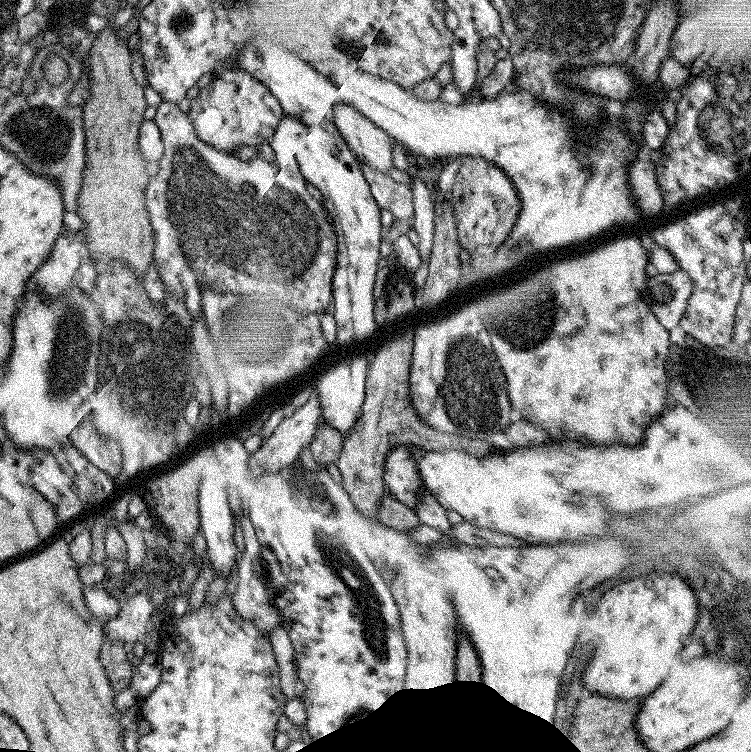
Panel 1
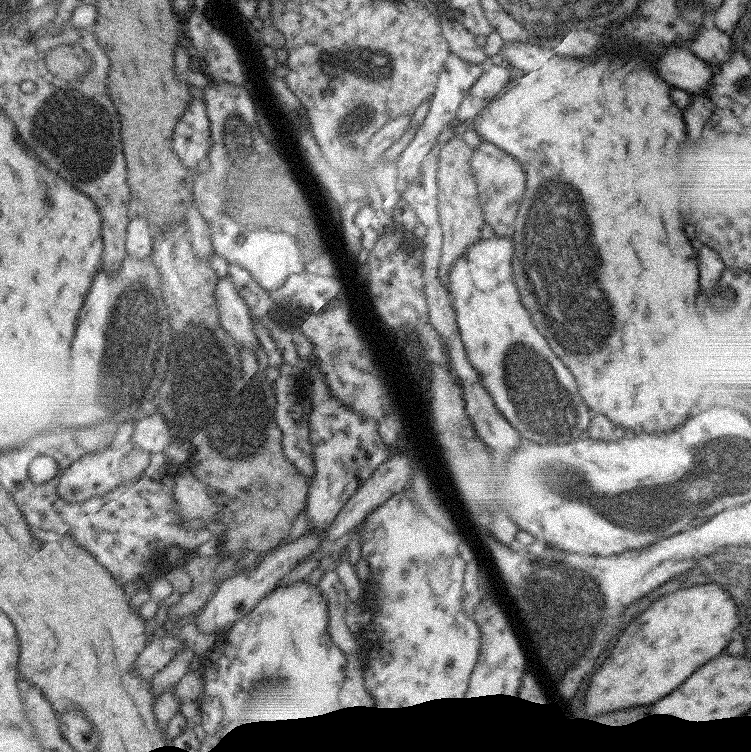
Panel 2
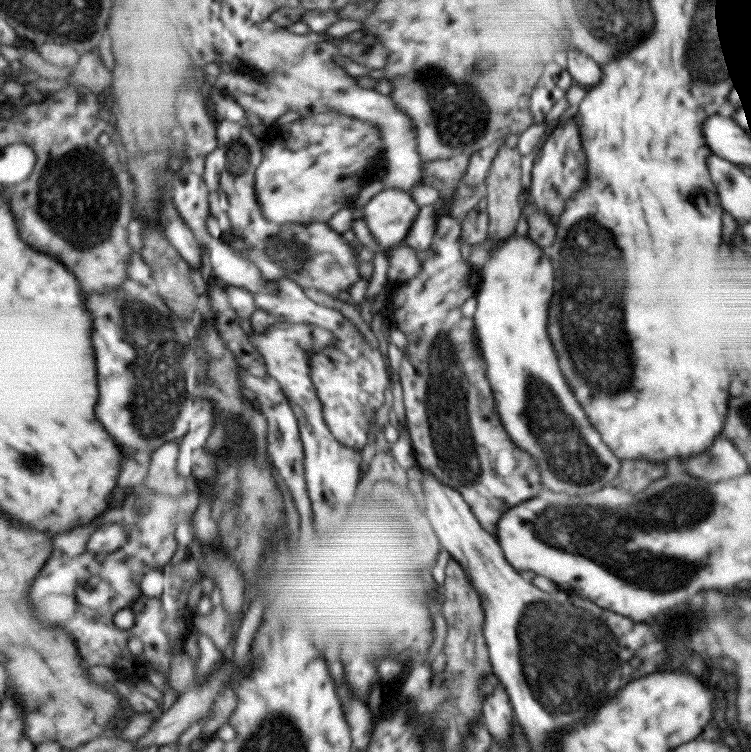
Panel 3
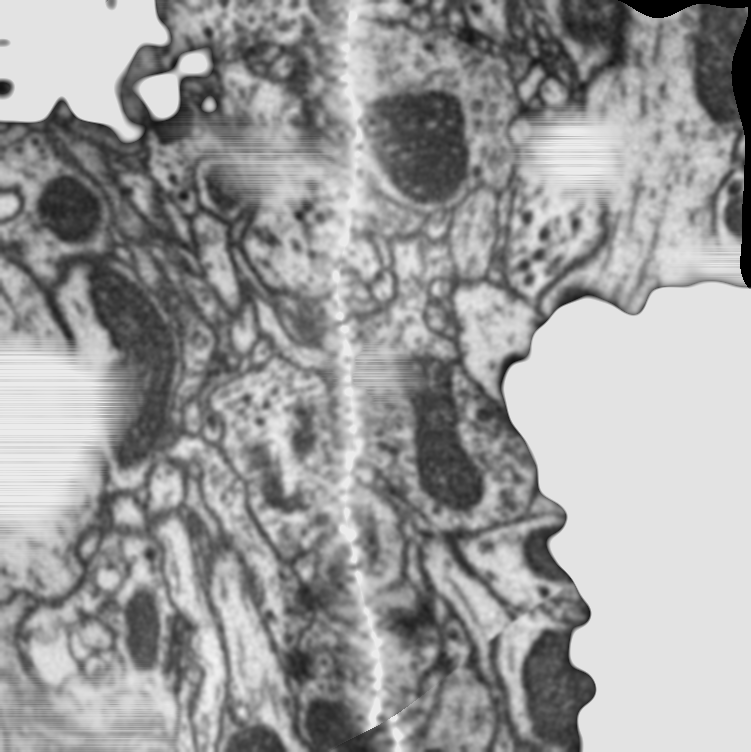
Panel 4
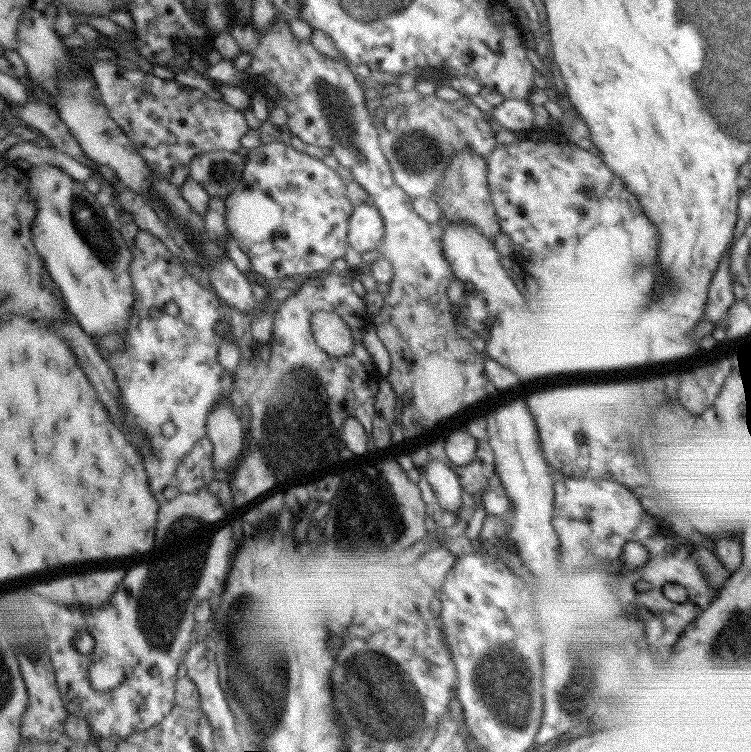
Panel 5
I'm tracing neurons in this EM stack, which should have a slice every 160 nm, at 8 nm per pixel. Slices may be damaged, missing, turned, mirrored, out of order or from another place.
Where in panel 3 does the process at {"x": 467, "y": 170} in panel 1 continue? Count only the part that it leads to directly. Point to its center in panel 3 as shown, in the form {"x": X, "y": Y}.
{"x": 541, "y": 227}

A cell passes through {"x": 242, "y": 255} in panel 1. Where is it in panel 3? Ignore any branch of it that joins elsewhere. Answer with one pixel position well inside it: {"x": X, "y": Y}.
{"x": 309, "y": 253}

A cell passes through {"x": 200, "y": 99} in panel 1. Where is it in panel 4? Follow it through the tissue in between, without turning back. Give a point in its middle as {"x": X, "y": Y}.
{"x": 308, "y": 233}

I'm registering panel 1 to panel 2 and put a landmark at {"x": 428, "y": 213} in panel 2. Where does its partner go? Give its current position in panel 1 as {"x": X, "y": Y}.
{"x": 424, "y": 231}

